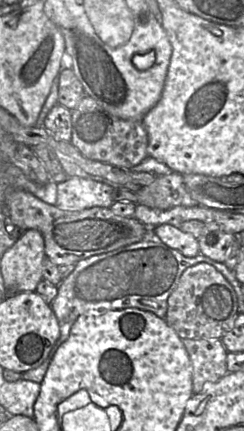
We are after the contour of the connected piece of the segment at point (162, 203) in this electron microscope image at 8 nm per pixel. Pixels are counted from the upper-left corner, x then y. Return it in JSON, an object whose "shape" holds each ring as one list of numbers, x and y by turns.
{"shape":[[172,172,157,175,155,180,135,192,137,204,158,210,168,210,176,206,198,205,188,192,182,174]]}

